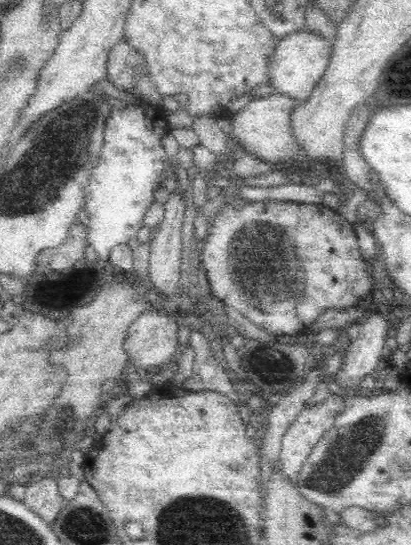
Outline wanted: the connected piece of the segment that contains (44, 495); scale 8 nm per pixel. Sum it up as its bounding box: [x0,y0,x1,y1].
[21,476,63,524]

